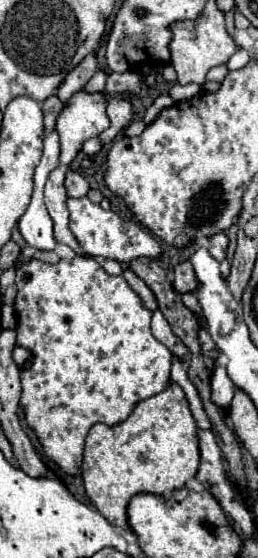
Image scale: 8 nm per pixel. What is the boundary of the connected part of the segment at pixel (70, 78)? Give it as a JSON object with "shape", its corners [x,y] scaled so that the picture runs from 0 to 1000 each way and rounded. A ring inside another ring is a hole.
{"shape":[[[337,97],[329,108],[260,133],[260,140],[244,143],[244,151],[221,161],[221,172],[244,183],[260,183],[283,172],[283,165],[314,161],[353,143],[353,136],[368,129],[376,129],[376,104],[368,104],[368,97]]]}

